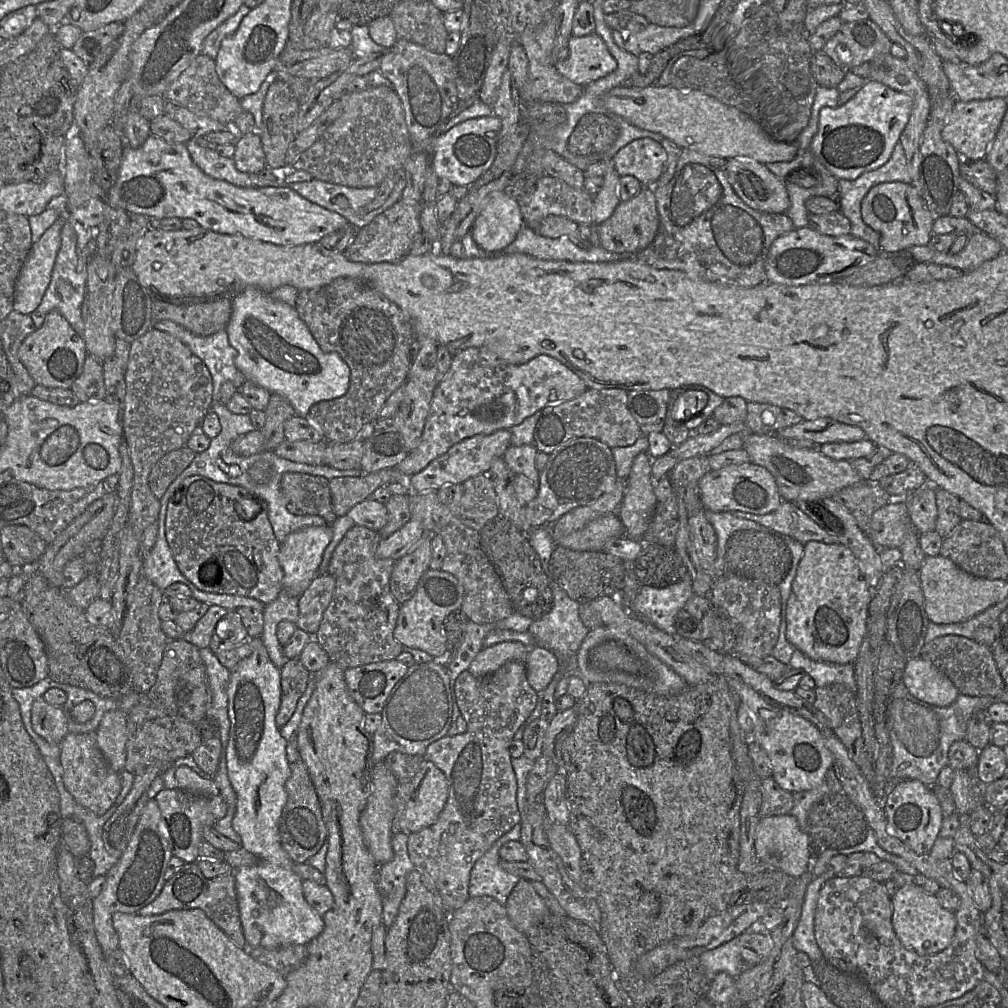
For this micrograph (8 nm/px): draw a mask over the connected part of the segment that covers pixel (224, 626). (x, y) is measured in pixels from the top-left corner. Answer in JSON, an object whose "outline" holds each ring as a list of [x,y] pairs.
{"outline":[[[235,611],[227,614],[217,623],[210,641],[210,649],[213,653],[229,649],[249,639],[248,633]]]}

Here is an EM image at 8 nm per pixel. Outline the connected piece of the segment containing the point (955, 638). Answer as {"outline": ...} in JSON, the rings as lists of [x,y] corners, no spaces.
{"outline":[[[947,634],[924,643],[920,657],[945,674],[961,694],[997,697],[1006,685],[996,666],[991,648],[964,636]]]}

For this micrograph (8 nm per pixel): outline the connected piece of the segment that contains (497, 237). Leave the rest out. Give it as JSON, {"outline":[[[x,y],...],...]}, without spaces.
{"outline":[[[505,191],[491,193],[473,222],[470,233],[488,253],[501,253],[513,242],[523,226],[518,202]]]}

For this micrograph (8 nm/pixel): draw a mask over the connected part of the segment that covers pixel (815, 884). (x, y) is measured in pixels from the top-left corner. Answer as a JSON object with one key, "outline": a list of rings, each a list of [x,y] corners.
{"outline":[[[825,871],[823,874],[812,878],[807,886],[798,924],[791,936],[795,949],[806,953],[812,963],[824,959],[823,953],[817,945],[814,929],[818,893],[823,884],[834,877],[837,877],[837,873]]]}

